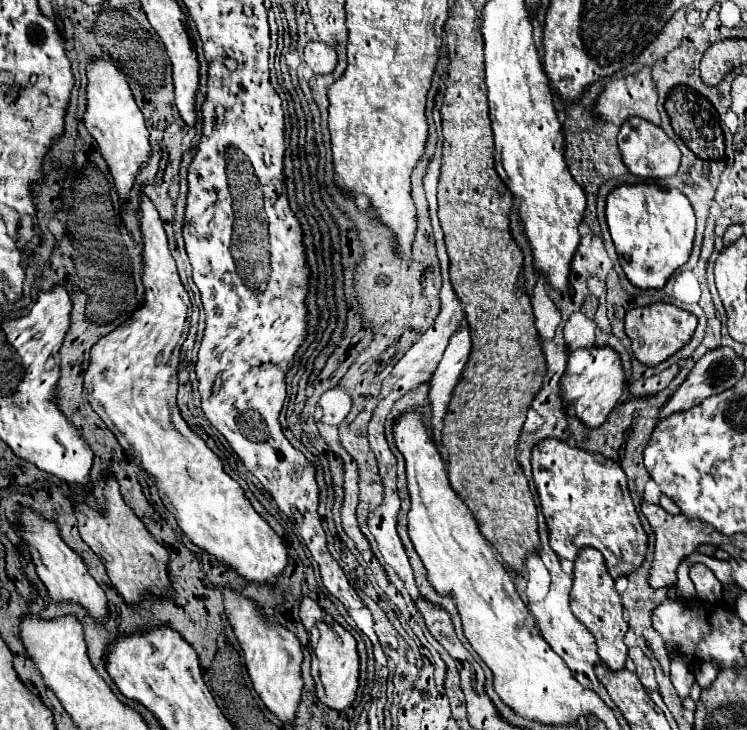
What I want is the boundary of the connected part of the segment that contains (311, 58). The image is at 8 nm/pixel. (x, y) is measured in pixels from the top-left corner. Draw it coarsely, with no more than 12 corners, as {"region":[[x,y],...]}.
{"region":[[312,41],[304,61],[314,75],[328,75],[336,67],[336,51]]}

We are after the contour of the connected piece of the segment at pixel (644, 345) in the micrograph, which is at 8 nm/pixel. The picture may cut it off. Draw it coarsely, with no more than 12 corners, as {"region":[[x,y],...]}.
{"region":[[670,303],[634,307],[634,357],[658,365],[686,345],[696,317]]}

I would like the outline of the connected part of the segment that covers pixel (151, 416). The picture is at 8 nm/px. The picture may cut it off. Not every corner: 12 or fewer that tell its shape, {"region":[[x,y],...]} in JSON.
{"region":[[140,193],[144,305],[84,399],[186,537],[248,583],[288,549],[178,407],[190,299]]}

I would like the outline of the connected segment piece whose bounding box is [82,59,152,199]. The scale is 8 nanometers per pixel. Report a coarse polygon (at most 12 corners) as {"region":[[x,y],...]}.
{"region":[[86,67],[82,117],[120,199],[152,151],[126,75]]}

